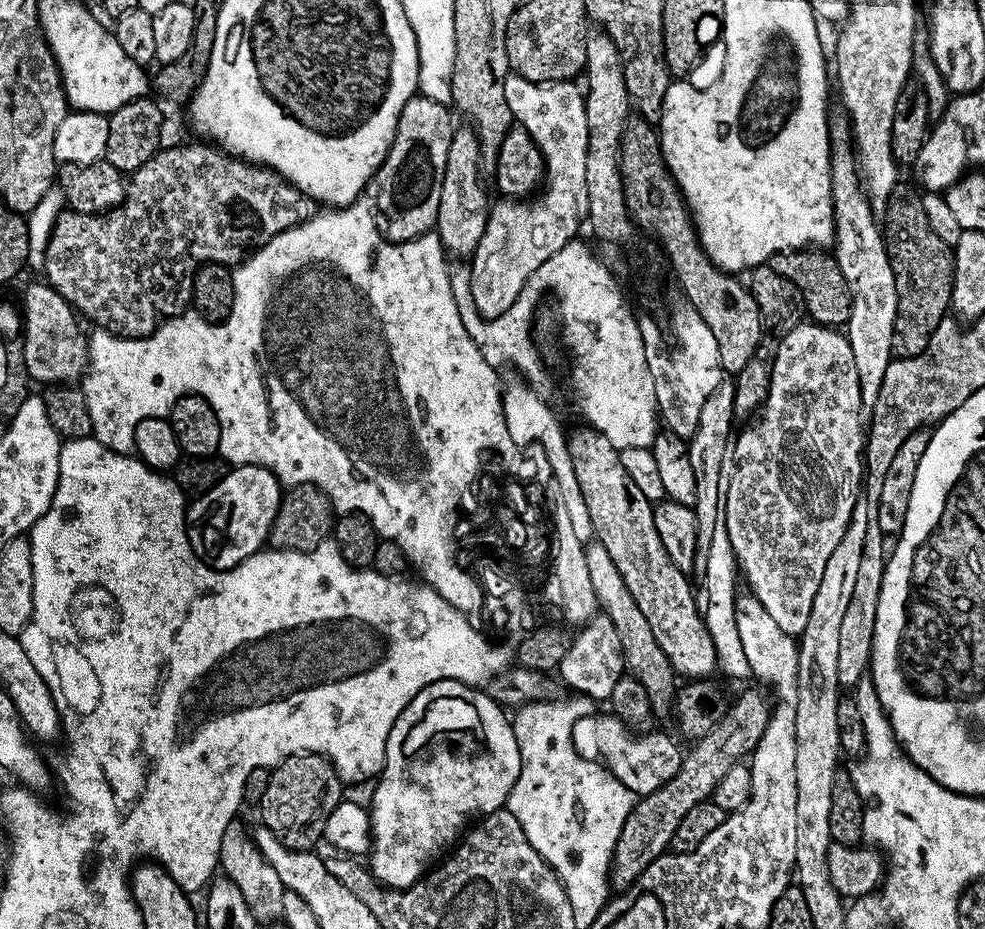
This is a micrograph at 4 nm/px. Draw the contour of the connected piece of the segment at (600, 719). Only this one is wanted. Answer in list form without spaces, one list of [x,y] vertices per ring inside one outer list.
[[[593,714],[583,716],[576,723],[576,729],[572,731],[572,742],[577,752],[588,758],[595,758],[618,778],[618,782],[622,782],[622,786],[641,797],[670,782],[670,778],[674,778],[674,774],[678,774],[680,769],[682,748],[679,748],[666,733],[660,731],[637,734],[631,732],[617,716]]]

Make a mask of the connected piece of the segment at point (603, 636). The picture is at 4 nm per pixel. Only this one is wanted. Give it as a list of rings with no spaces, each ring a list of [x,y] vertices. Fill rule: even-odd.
[[[597,614],[571,637],[571,644],[558,667],[558,676],[565,685],[569,684],[573,693],[587,696],[593,702],[607,701],[614,690],[614,682],[625,675],[626,665],[622,642],[614,622],[603,614]]]

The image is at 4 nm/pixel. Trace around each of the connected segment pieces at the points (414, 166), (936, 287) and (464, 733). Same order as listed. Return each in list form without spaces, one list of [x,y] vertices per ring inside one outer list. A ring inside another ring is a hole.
[[[419,94],[402,106],[394,142],[366,189],[367,199],[372,201],[374,222],[387,240],[416,240],[435,229],[443,174],[454,131],[451,115],[449,105]]]
[[[904,182],[897,183],[890,194],[882,213],[882,220],[886,225],[886,247],[888,257],[892,259],[898,290],[892,355],[896,358],[917,356],[922,354],[922,350],[926,350],[930,334],[938,330],[938,322],[942,322],[949,315],[954,282],[953,249],[934,234],[923,209],[921,193],[907,188]]]
[[[457,680],[427,684],[406,705],[402,714],[398,714],[386,742],[384,770],[377,779],[370,807],[372,879],[388,890],[412,887],[461,839],[466,826],[477,818],[501,811],[507,805],[508,795],[514,782],[518,782],[519,773],[518,742],[509,713],[501,705],[479,687]]]

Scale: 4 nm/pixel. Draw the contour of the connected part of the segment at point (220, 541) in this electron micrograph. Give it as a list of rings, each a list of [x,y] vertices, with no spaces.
[[[258,464],[233,467],[209,492],[187,505],[188,537],[192,549],[213,568],[227,570],[256,555],[268,544],[268,532],[278,514],[282,485],[275,474]]]

